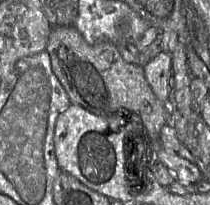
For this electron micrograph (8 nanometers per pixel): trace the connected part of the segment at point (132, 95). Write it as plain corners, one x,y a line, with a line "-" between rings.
74,25
52,27
46,50
51,58
52,70
67,92
72,104
80,105
89,112
104,117
115,113
125,115
125,119
130,119
130,114
140,117
144,130
148,131
154,142
150,166
158,163
160,133
162,127
170,121
170,107
155,96
146,79
144,67
141,64
127,63
121,56
119,46
112,42
100,41
89,44

